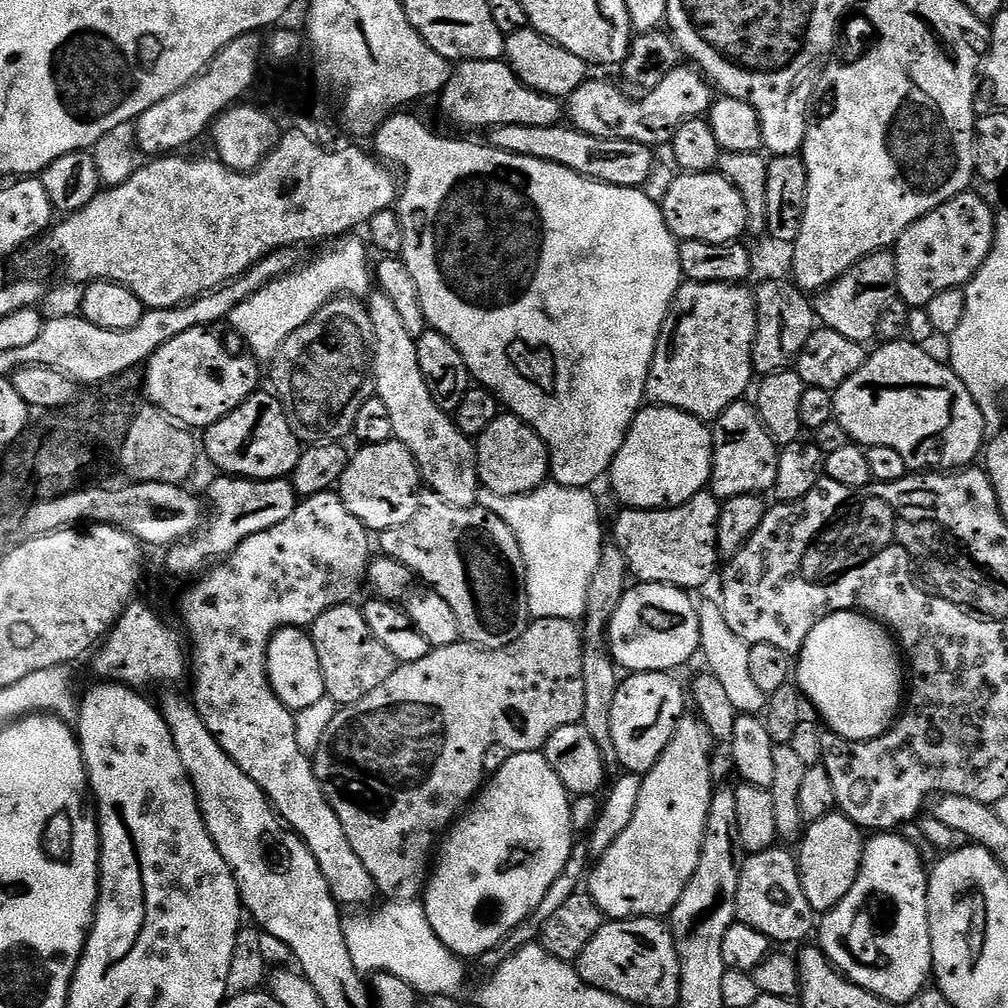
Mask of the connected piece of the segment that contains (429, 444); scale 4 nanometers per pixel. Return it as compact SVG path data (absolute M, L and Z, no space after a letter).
M373 291L367 297L366 307L372 323L372 379L376 382L374 395L386 405L390 423L394 425L393 437L399 440L416 459L420 467L420 479L433 497L444 500L450 506L470 508L482 487L476 461L476 445L462 430L455 419L443 412L430 398L426 378L422 378L422 366L418 366L417 337L406 331L406 325L398 314L394 302L384 292Z

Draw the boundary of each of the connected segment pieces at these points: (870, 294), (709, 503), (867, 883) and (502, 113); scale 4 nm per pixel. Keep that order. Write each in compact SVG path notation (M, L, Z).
M891 251L875 252L859 260L846 274L842 274L827 288L815 293L814 307L817 321L823 327L850 338L855 344L867 345L876 340L878 318L886 302L896 296L896 257Z
M705 490L694 494L686 503L673 508L624 508L617 518L616 525L610 528L610 536L615 547L626 558L629 573L641 584L669 584L675 588L693 590L708 584L712 575L717 575L722 564L718 550L718 518L720 517L721 501Z
M889 830L867 837L860 873L846 898L828 912L823 913L818 924L818 946L826 958L862 990L890 1002L894 1006L907 1006L909 1002L929 987L932 976L932 943L928 917L928 878L926 862L906 842L903 834Z
M503 59L462 60L449 71L448 81L442 93L444 112L456 124L464 128L491 130L498 126L554 126L561 123L562 104L557 97L547 96L538 90L530 90L514 74L514 70Z

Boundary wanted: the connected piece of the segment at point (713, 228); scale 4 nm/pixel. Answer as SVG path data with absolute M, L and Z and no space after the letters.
M719 170L680 174L677 177L662 199L664 217L677 241L730 244L739 241L740 235L748 232L746 198L742 198L738 186L734 186L734 182L727 180Z

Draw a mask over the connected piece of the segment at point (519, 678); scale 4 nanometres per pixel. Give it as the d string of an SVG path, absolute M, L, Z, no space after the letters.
M542 618L541 620L533 619L522 634L522 638L510 642L510 646L479 648L477 644L461 642L433 648L432 652L426 654L426 658L421 658L419 662L399 665L394 670L394 674L390 674L390 678L386 678L382 686L374 686L374 690L366 694L366 698L353 704L343 705L337 711L334 722L330 722L330 726L326 726L326 734L322 734L318 750L314 753L312 768L316 771L316 777L330 806L334 806L334 814L338 814L338 822L342 822L342 830L346 830L346 838L350 838L350 846L354 846L354 854L362 858L362 866L366 866L368 873L376 879L376 886L381 897L384 896L389 901L416 900L423 893L428 883L430 865L433 863L434 849L438 841L447 833L461 809L481 791L481 760L490 746L497 744L504 746L508 748L509 753L539 752L550 738L550 734L554 734L554 730L559 730L561 726L581 723L585 705L581 633L581 629L571 620Z

